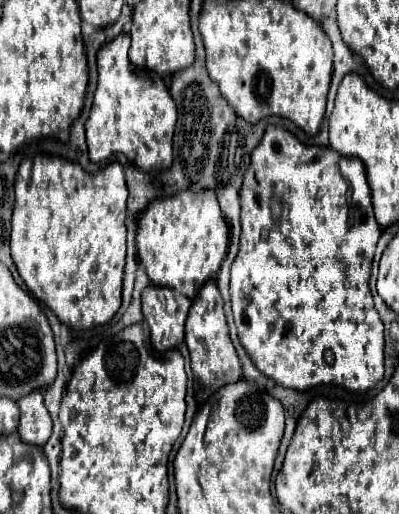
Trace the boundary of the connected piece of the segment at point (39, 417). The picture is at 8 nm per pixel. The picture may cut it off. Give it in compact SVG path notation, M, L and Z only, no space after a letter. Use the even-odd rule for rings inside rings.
M33 390L31 394L17 400L21 410L19 418L19 436L25 444L43 446L51 434L51 416L45 408L41 390Z

